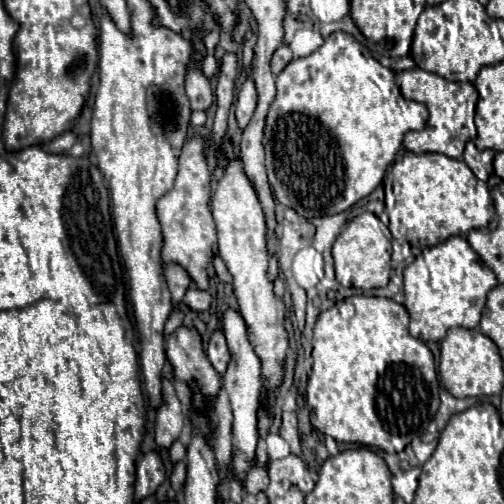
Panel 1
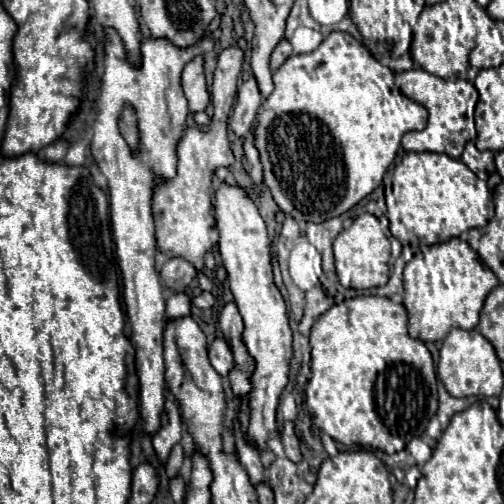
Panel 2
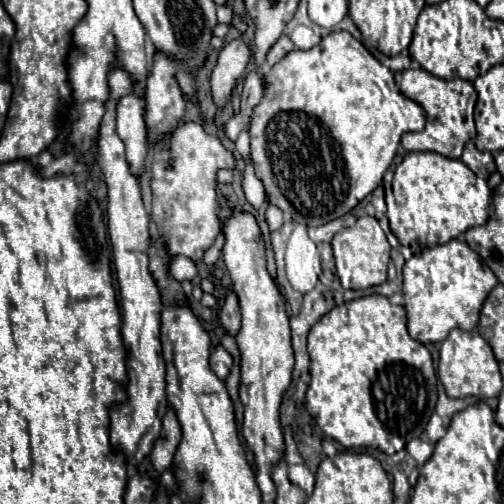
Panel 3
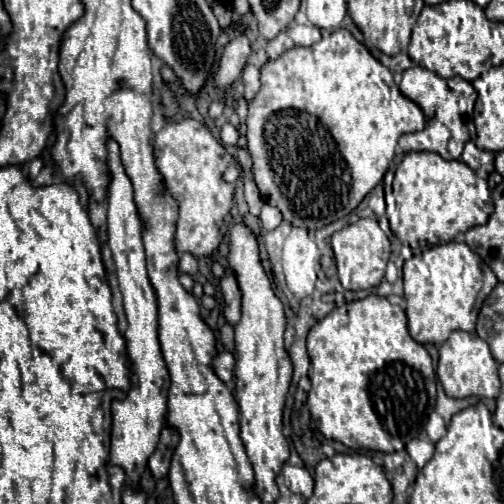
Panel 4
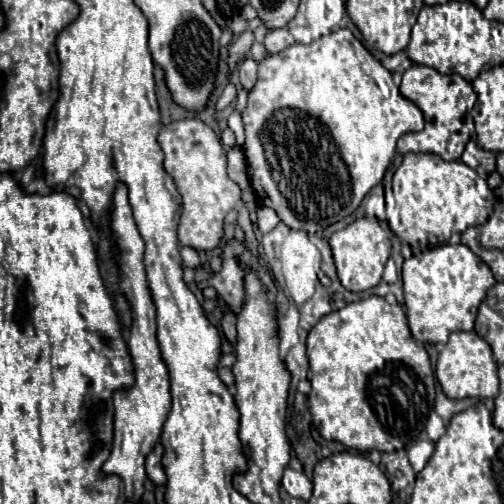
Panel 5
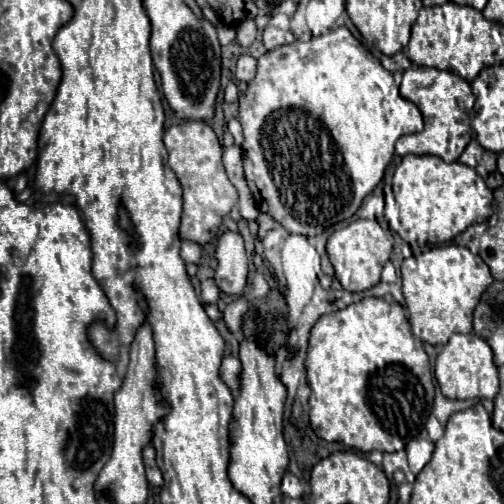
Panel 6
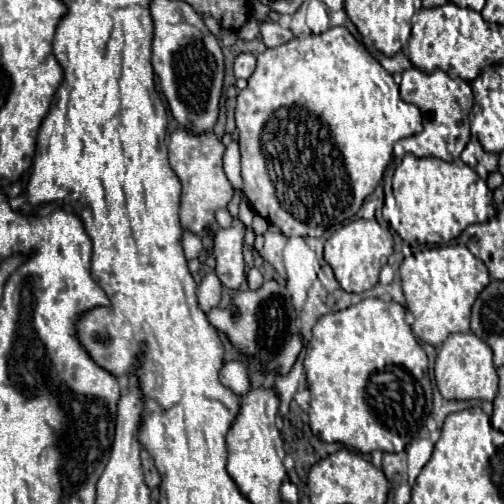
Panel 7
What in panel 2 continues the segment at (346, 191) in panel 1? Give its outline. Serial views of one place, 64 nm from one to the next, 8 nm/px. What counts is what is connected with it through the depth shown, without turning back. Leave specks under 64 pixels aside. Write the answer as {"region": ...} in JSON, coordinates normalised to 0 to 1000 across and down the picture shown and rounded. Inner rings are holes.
{"region":[[[655,63],[643,83],[611,103],[611,107],[579,107],[540,151],[544,159],[544,183],[520,202],[520,210],[512,214],[508,226],[508,254],[504,254],[504,286],[516,302],[516,321],[520,321],[520,341],[524,341],[524,365],[532,369],[532,377],[544,389],[544,401],[556,409],[556,417],[563,425],[575,425],[587,440],[643,440],[655,433],[667,433],[683,421],[690,421],[702,405],[710,405],[722,389],[730,389],[742,373],[754,369],[762,341],[770,337],[770,329],[782,321],[782,310],[794,294],[794,278],[806,262],[813,258],[837,258],[845,250],[849,238],[849,222],[837,206],[806,194],[790,171],[782,167],[782,143],[766,131],[758,131],[730,99],[722,87],[714,87],[706,75],[698,75],[690,63]]]}

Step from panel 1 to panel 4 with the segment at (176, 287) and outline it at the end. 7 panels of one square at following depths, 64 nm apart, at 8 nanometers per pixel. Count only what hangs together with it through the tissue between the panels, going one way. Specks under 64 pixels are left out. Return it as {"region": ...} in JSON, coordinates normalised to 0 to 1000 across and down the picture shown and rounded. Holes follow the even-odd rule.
{"region":[[[365,500],[361,508],[357,508],[357,540],[369,540],[369,544],[389,544],[393,540],[393,516],[381,508],[381,504],[373,504],[373,500]]]}

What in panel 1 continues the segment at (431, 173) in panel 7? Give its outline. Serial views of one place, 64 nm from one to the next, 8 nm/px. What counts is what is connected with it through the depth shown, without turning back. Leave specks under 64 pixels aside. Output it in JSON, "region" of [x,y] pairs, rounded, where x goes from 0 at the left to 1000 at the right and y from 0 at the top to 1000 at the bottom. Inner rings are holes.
{"region":[[[806,302],[798,317],[786,319],[760,355],[764,385],[764,421],[770,425],[770,452],[786,476],[802,476],[802,484],[833,488],[833,492],[865,488],[881,480],[893,468],[925,464],[929,456],[960,454],[972,444],[980,429],[976,389],[964,361],[944,357],[937,337],[925,329],[925,321],[889,313],[881,306],[821,306]]]}

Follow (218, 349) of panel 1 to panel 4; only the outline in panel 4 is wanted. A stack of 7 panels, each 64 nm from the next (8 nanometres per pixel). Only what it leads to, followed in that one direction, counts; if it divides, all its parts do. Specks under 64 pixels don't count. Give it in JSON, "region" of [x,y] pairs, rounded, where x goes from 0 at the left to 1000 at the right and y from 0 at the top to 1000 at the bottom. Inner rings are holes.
{"region":[[[437,698],[425,714],[425,738],[440,758],[456,758],[460,754],[460,734],[464,734],[464,706],[456,698]]]}

